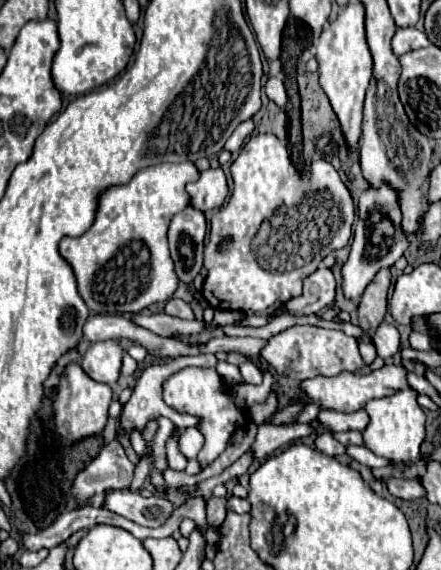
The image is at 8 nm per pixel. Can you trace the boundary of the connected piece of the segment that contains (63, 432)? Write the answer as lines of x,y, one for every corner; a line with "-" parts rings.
67,365
63,375
61,375
61,383
59,383
59,391
53,403
53,421
55,421
55,435
59,437
59,441
63,445
73,445
85,437
93,437
103,433
105,425
107,425
107,411
111,405
111,387
109,385
101,385
97,381
93,381
91,377
87,377
81,369
81,365

